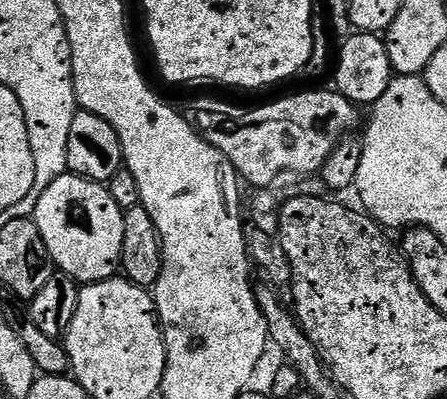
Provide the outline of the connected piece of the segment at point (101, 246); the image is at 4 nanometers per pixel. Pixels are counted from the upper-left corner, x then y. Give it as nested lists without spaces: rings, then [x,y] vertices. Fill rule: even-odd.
[[[69,172],[54,180],[54,184],[44,186],[39,194],[35,199],[37,202],[34,221],[38,232],[42,232],[42,240],[46,244],[55,269],[59,273],[70,275],[77,284],[105,282],[107,278],[117,277],[122,256],[124,211],[118,208],[118,204],[114,204],[114,196],[110,196],[107,185],[92,182],[88,178],[80,178],[77,174]]]

